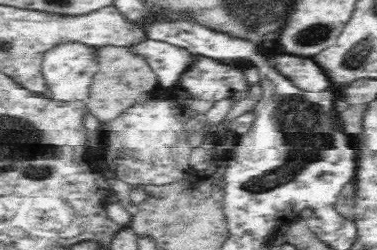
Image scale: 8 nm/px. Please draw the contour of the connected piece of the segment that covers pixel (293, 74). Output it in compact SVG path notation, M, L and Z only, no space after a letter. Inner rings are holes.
M276 56L276 69L302 90L326 91L330 81L313 59L294 56Z

